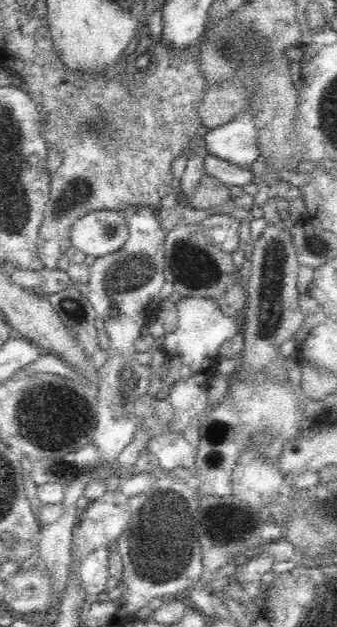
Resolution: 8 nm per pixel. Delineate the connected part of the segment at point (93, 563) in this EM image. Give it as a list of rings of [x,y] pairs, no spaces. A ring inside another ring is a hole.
[[[99,548],[89,552],[79,562],[79,583],[85,591],[86,601],[93,603],[101,592],[106,592],[108,574],[108,562],[111,556],[111,548]]]

